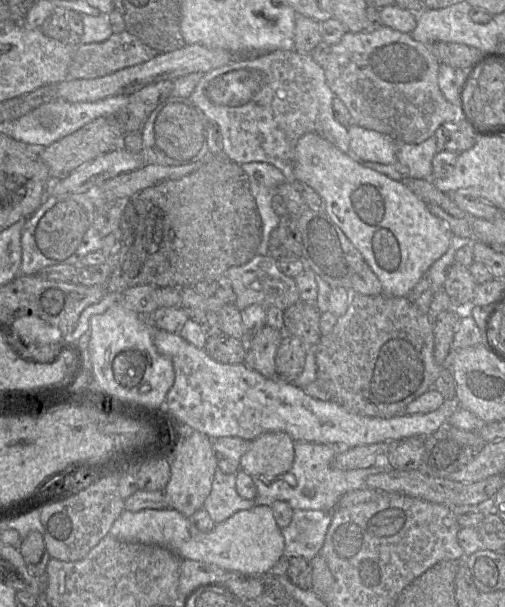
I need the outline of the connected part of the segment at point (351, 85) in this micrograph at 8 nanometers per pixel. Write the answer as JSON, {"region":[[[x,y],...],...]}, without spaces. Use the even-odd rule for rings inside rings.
{"region":[[[382,26],[380,29],[374,32],[346,32],[341,38],[341,40],[337,44],[332,46],[328,61],[324,66],[324,71],[327,85],[330,87],[334,95],[339,98],[347,107],[352,118],[352,124],[385,134],[396,142],[419,144],[432,137],[435,131],[441,125],[449,122],[454,122],[459,118],[457,106],[449,102],[444,97],[443,93],[439,88],[439,65],[439,61],[430,52],[427,45],[414,40],[408,33],[403,33],[390,27]]]}

